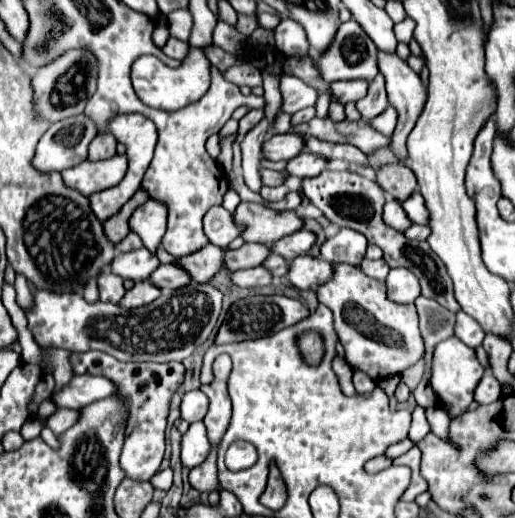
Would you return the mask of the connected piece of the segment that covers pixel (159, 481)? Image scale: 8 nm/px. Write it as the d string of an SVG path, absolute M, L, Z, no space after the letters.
M163 469L163 471L159 471L157 475L151 477L151 483L153 483L155 489L167 491L167 489L171 487L171 483L173 483L173 471L171 471L171 469Z

